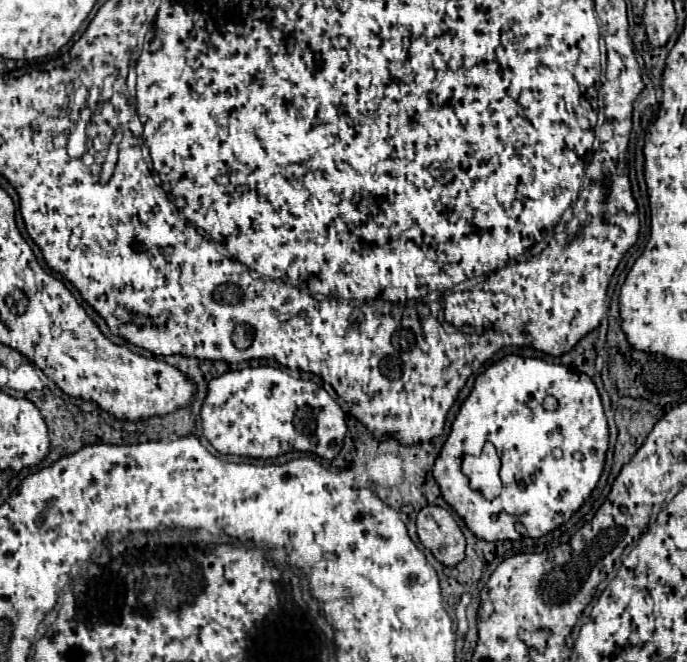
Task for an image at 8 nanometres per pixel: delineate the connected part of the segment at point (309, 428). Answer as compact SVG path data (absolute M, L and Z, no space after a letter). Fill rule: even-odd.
M259 366L245 368L239 372L225 372L209 382L209 392L201 408L201 426L203 436L219 454L249 456L249 458L277 458L287 452L311 452L319 458L333 460L343 446L347 432L345 414L341 406L325 392L323 386L289 376L281 368Z

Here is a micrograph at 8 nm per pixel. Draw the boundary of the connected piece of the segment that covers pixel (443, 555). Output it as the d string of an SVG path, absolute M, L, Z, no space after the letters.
M425 506L417 514L421 544L445 566L457 566L465 558L465 536L453 516L441 506Z

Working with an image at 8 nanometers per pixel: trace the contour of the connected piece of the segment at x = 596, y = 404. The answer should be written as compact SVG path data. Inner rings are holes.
M505 356L503 360L491 364L483 374L477 376L475 386L467 400L463 402L451 434L435 460L433 478L437 480L445 502L465 520L467 528L485 542L499 540L523 540L523 538L541 538L565 524L591 496L593 488L599 482L605 454L609 446L609 428L607 418L601 406L599 392L593 380L585 374L569 372L561 364L549 364L541 358L523 358L523 356ZM547 396L557 398L557 410L547 412L543 400ZM485 442L491 442L497 448L501 458L501 494L487 502L471 486L469 478L461 472L463 454L479 454Z

